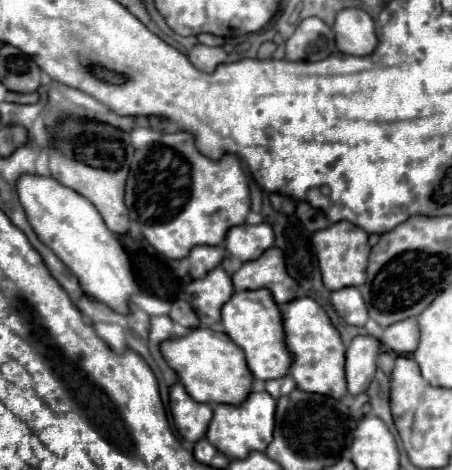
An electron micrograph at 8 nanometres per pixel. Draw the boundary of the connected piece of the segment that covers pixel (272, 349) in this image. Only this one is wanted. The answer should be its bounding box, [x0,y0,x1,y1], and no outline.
[222,290,292,380]

